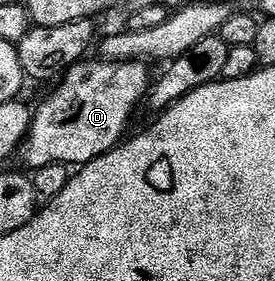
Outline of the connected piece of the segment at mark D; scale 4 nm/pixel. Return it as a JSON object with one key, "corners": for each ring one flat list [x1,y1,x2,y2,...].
{"corners":[[84,60,72,66,58,79,59,87,39,107,34,107,31,130,21,147,22,165,28,171,40,170,51,162,78,168,124,141,135,109,139,102,141,106,149,93,153,74,147,71,148,63,143,60,91,61]]}

